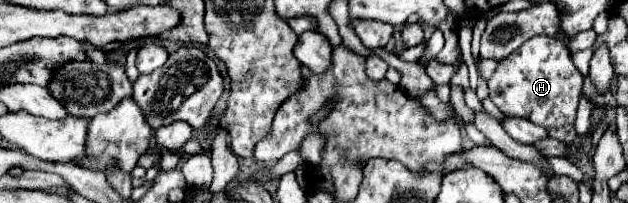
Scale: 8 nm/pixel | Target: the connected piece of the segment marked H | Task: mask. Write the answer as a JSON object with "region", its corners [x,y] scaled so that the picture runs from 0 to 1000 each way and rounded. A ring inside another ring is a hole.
{"region":[[[854,177],[803,286],[777,394],[780,493],[806,571],[838,581],[857,621],[879,631],[914,611],[917,512],[927,463],[927,365],[908,296],[908,246],[873,177]]]}

